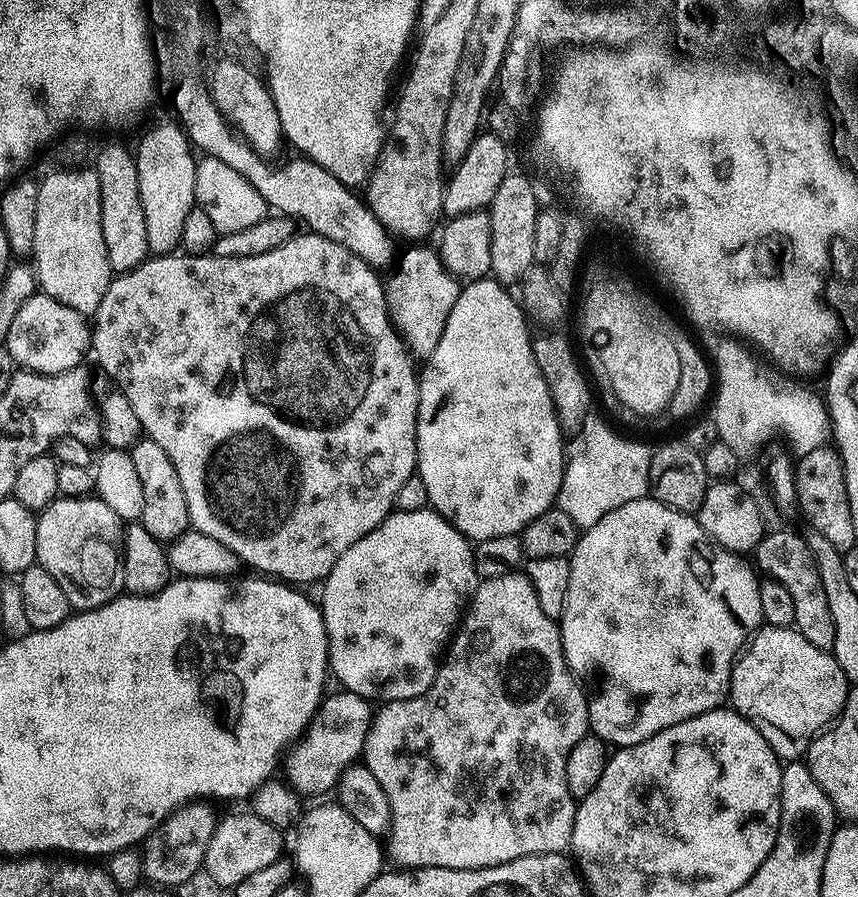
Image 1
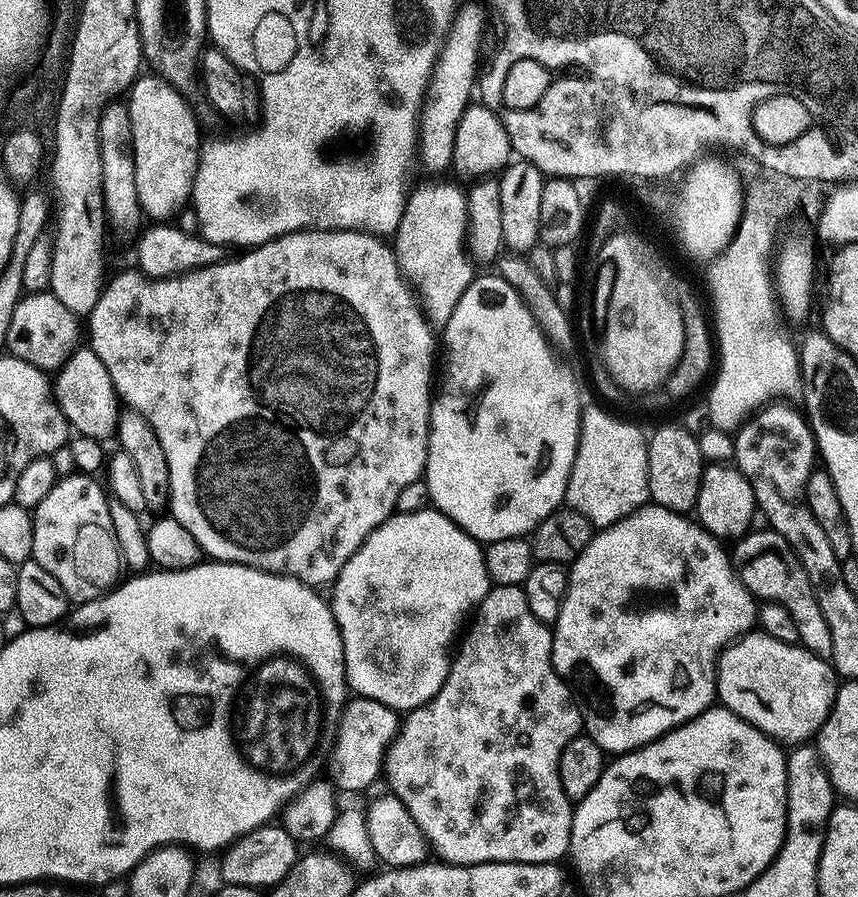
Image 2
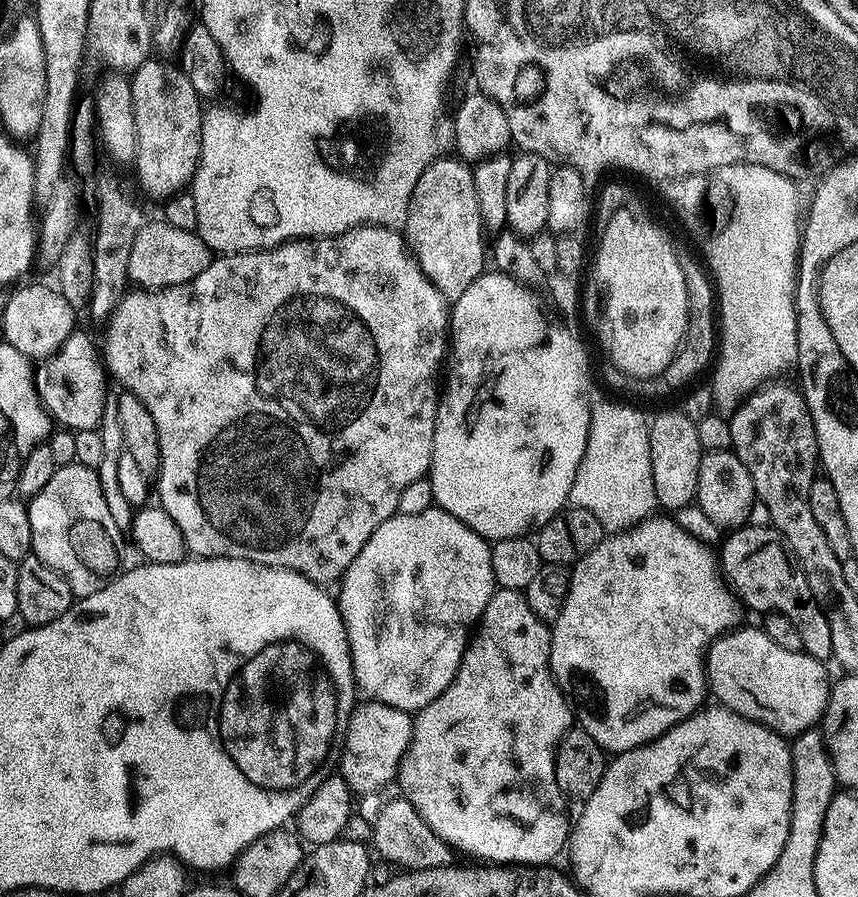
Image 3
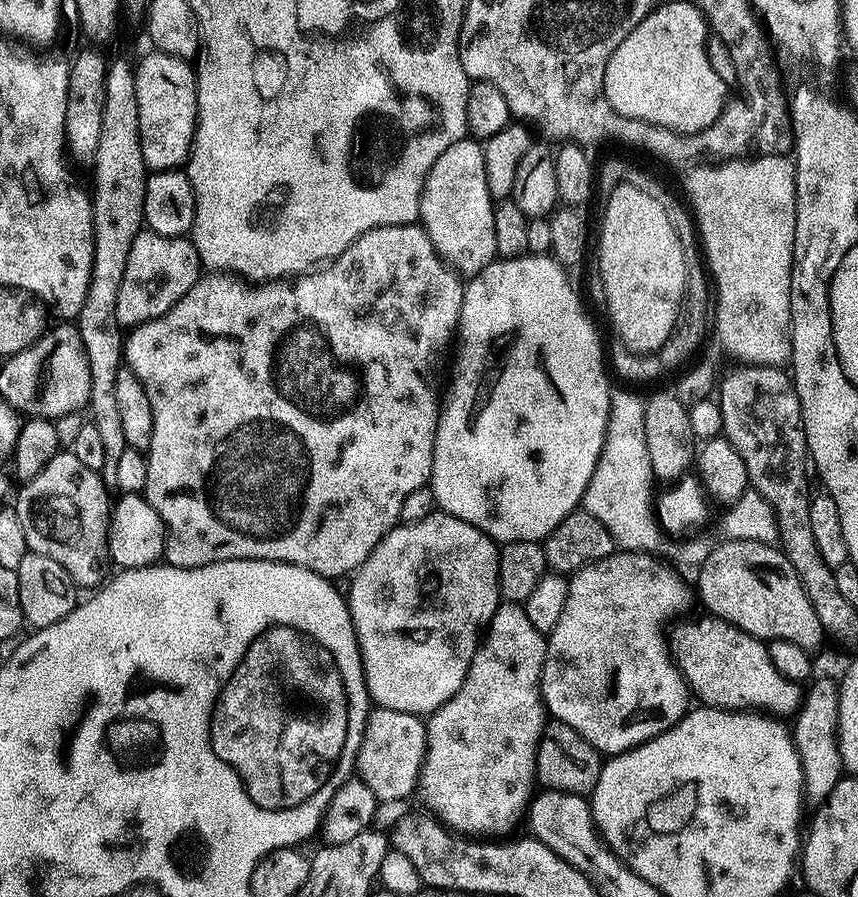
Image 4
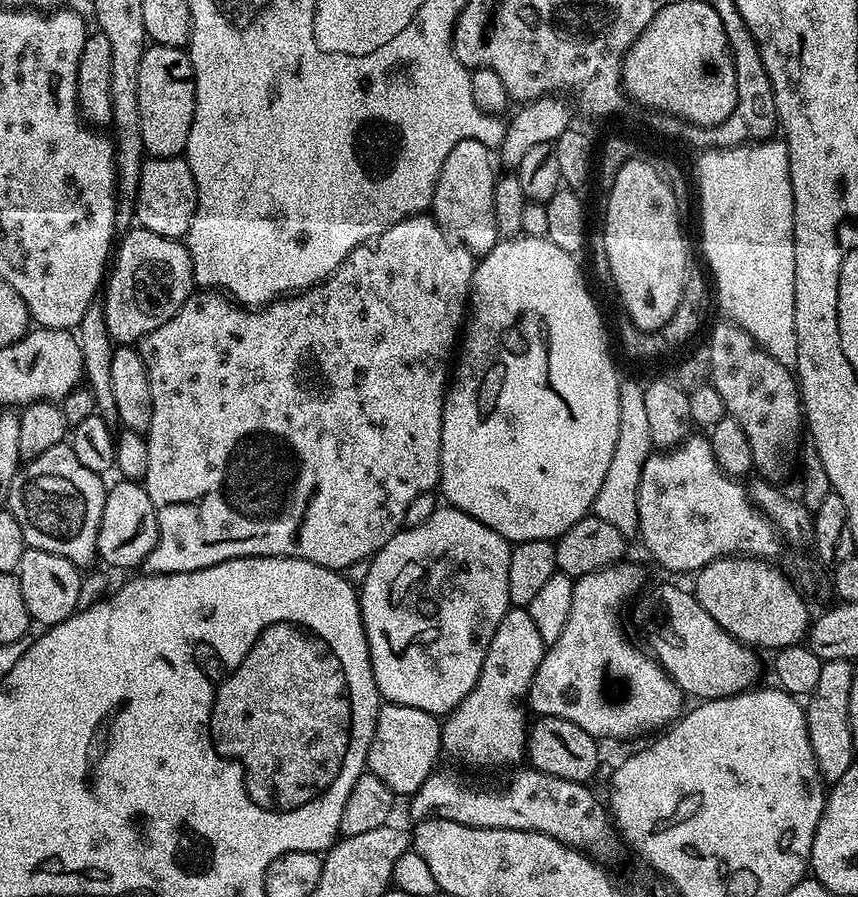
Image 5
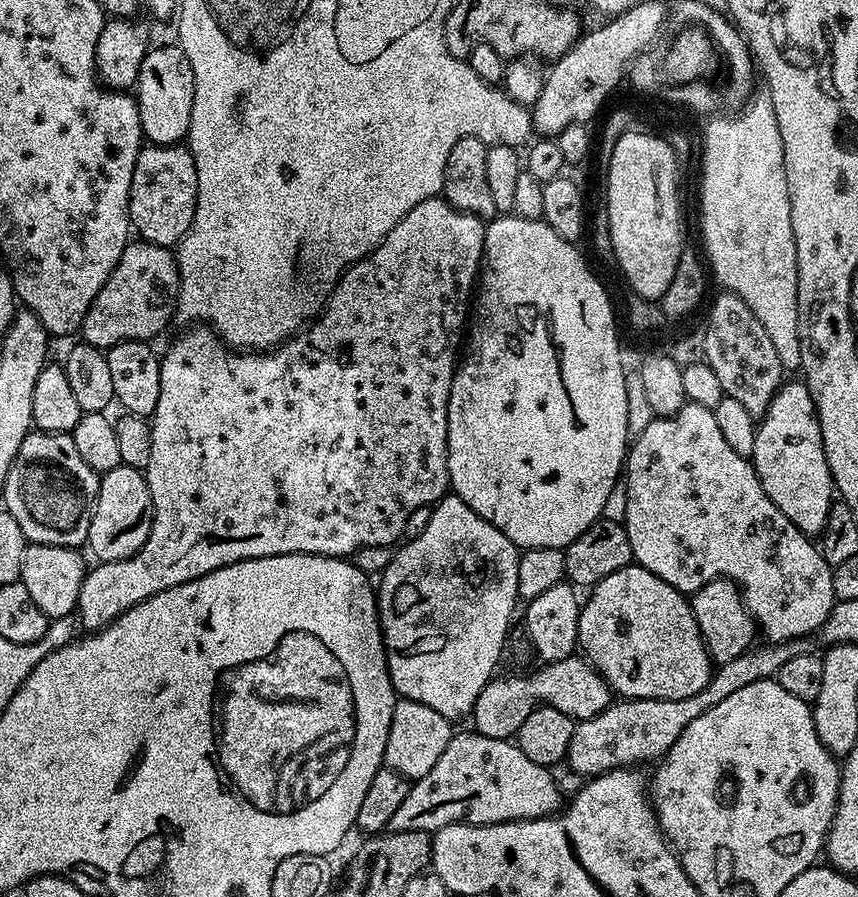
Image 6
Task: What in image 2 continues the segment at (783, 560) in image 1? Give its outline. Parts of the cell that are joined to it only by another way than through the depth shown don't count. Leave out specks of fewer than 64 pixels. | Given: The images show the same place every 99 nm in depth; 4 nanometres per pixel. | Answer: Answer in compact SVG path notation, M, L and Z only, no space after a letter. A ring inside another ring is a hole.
M771 530L756 531L749 531L748 535L741 536L734 544L734 564L740 573L740 580L752 591L753 596L761 601L778 602L786 606L790 614L794 614L803 647L815 656L831 657L830 626L826 626L826 618L822 618L822 606L818 606L816 590L812 587L799 556L788 545L786 538L782 538L782 534Z

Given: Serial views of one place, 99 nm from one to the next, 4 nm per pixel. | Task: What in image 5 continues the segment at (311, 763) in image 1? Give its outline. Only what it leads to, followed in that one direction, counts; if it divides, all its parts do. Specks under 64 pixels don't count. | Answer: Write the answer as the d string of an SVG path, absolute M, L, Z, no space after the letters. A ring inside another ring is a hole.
M381 703L376 719L374 738L368 751L367 771L374 773L397 797L411 797L418 791L422 782L437 771L436 759L441 759L440 730L442 724L431 712L402 706L401 704Z

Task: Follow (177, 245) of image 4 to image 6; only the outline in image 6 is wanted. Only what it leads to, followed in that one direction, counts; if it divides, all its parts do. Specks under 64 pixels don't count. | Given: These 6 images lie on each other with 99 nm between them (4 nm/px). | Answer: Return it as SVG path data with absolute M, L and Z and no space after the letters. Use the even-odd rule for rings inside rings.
M129 242L124 248L122 258L118 258L118 266L114 266L110 278L106 278L94 302L90 302L90 310L82 325L83 343L107 350L123 340L151 341L152 336L158 335L168 323L173 323L179 293L180 271L176 265L173 249L163 248L161 244Z

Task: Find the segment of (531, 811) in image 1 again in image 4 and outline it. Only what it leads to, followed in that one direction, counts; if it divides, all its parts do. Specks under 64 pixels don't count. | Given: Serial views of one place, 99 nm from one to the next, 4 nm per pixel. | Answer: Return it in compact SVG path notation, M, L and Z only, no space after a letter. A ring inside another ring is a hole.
M501 603L486 625L462 686L458 686L456 693L427 717L418 796L424 799L428 807L425 809L445 828L469 838L500 838L523 816L525 819L538 788L536 755L546 727L546 705L540 692L540 679L547 653L545 633L534 630L523 603Z

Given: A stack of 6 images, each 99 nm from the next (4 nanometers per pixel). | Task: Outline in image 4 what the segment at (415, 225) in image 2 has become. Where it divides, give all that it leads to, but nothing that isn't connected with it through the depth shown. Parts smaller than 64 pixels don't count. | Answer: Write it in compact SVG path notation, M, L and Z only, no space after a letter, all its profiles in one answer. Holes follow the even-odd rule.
M465 138L454 142L454 146L449 146L444 153L438 154L434 166L430 166L424 189L420 195L418 223L424 229L424 233L428 235L437 255L461 277L477 276L487 264L497 259L494 230L495 212L492 195L489 194L486 186L483 147L475 139Z

